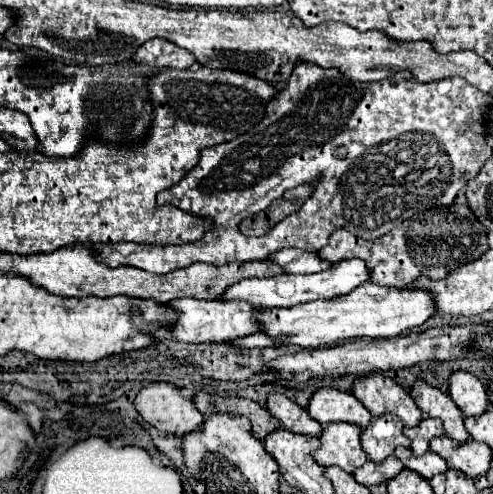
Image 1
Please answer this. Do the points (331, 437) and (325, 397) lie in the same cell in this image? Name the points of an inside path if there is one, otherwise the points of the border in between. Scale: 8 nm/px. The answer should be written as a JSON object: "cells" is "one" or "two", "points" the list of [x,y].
{"cells":"two","points":[[323,425],[328,425],[331,423],[350,423],[355,424],[356,426],[360,426],[360,428],[363,429]]}

